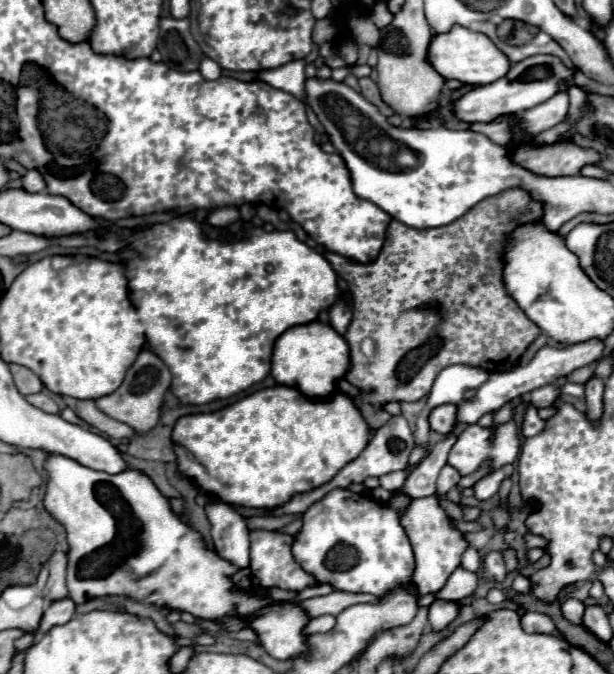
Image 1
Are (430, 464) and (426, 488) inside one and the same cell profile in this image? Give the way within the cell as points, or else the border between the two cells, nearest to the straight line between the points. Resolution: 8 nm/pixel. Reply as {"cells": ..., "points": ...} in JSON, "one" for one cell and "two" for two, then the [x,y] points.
{"cells":"one","points":[[429,489]]}

